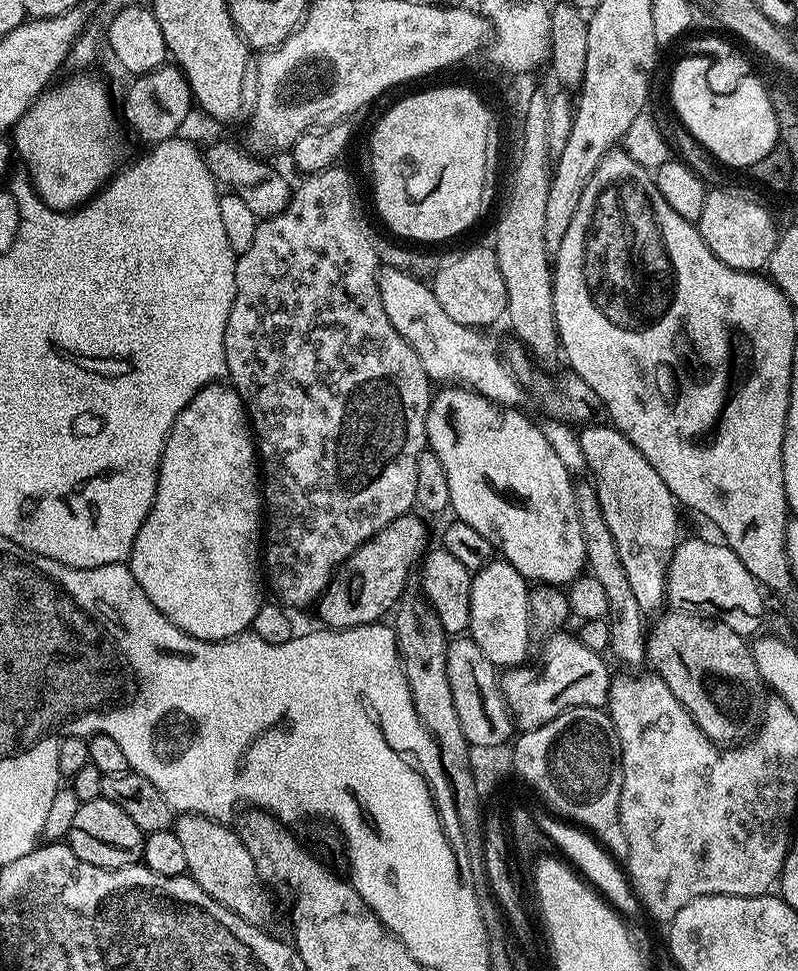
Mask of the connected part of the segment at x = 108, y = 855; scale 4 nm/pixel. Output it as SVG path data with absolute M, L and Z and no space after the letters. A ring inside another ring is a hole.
M101 798L81 803L74 823L70 825L66 843L74 850L74 854L78 854L78 858L82 858L82 862L90 862L90 866L125 868L141 863L145 835L134 822L134 818L126 814L126 810L121 810L114 806L114 802Z

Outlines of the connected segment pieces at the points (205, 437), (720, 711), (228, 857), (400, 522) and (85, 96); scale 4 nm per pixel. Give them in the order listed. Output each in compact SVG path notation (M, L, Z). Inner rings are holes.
M224 382L207 384L198 389L194 398L178 414L172 429L168 431L168 438L164 441L160 469L156 479L156 493L154 502L150 506L150 514L142 522L138 530L138 538L134 538L134 546L126 561L128 569L134 574L138 586L146 590L146 598L178 626L186 634L199 640L230 640L239 632L247 633L254 622L254 614L258 614L262 597L260 597L260 584L262 588L262 476L258 471L258 448L254 443L254 433L250 427L248 410L244 407L242 398L236 389Z
M668 610L656 622L656 629L647 633L647 663L656 667L653 668L655 675L670 686L674 698L682 702L702 734L721 746L739 746L751 741L764 719L766 685L759 676L749 641L730 630L719 618L698 616L694 612Z
M193 812L177 815L174 831L178 842L182 842L182 851L186 854L186 872L192 877L210 898L226 906L238 918L254 926L267 929L276 908L268 897L269 889L262 883L250 858L250 850L242 843L235 831L228 829L227 823L211 820L205 816L196 816ZM268 891L268 892L267 892Z
M420 514L394 518L394 522L382 526L378 534L358 546L358 550L354 550L354 554L344 560L332 573L328 588L320 595L314 608L320 615L319 623L323 627L353 628L374 624L383 621L384 615L388 611L391 613L399 605L400 597L409 587L408 579L411 576L413 579L414 569L429 547L428 528L423 519L425 520L425 517Z
M72 76L65 84L58 84L41 94L25 116L17 122L14 129L14 152L19 159L20 156L24 159L24 164L28 167L27 179L35 188L40 201L47 208L70 212L73 208L88 203L117 171L121 163L120 140L116 137L118 116L117 113L116 116L112 113L112 100L108 97L108 88L98 77Z

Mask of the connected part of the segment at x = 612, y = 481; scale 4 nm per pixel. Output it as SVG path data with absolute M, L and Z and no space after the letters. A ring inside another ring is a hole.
M595 424L579 429L581 430L580 456L584 459L589 474L592 475L591 486L596 491L598 506L602 506L602 518L606 518L606 526L610 526L610 534L614 534L614 546L618 546L618 558L622 558L622 570L626 570L626 579L630 582L634 599L643 610L645 617L652 618L663 613L666 608L668 567L670 558L682 536L680 516L676 513L678 505L670 494L670 486L662 482L658 470L654 470L654 466L646 462L642 450L638 450L638 446L630 442L630 438L617 432L615 427L603 428L602 425Z

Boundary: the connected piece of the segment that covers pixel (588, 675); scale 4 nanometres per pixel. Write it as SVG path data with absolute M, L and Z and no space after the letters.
M564 635L550 636L543 641L544 668L539 668L538 665L532 664L533 662L525 662L515 668L507 669L500 676L500 689L504 692L508 709L512 711L512 718L517 729L537 728L571 708L604 708L607 705L613 673L608 672L608 664L603 660L605 657L584 645L579 635Z

